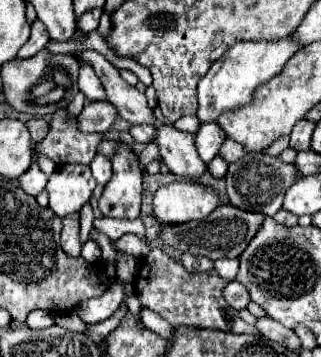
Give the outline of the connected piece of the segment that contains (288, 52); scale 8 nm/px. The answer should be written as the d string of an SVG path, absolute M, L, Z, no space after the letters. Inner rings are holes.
M290 36L280 40L252 40L252 42L238 42L234 44L220 60L216 60L210 68L210 72L200 80L198 84L198 118L200 122L216 122L218 116L226 110L234 110L238 106L244 106L252 100L254 90L258 84L268 82L272 76L280 74L280 70L286 66L286 62L300 50L300 42Z

